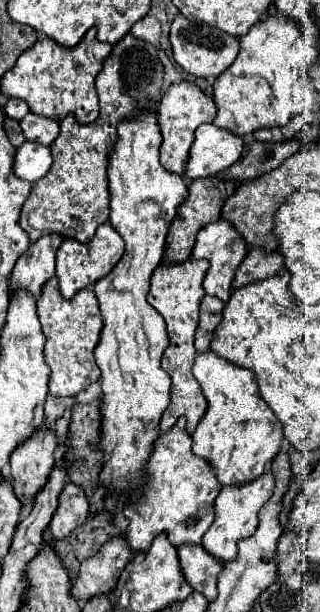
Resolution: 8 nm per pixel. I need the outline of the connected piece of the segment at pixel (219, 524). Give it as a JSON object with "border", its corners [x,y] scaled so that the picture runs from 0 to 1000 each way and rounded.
{"border":[[[847,773],[816,776],[809,783],[784,786],[778,792],[753,792],[753,796],[697,796],[672,815],[672,851],[653,861],[653,868],[634,874],[634,894],[647,904],[659,904],[666,910],[691,913],[697,920],[716,920],[728,913],[741,913],[741,884],[772,881],[797,871],[803,864],[803,838],[816,835],[816,828],[841,819],[847,806],[859,796],[859,783]]]}

